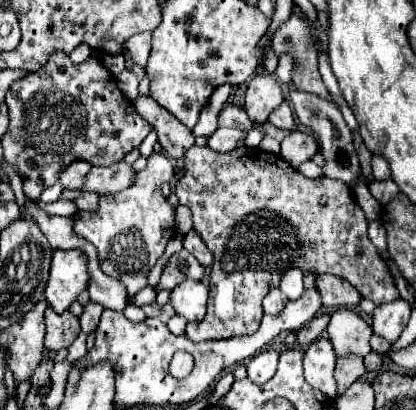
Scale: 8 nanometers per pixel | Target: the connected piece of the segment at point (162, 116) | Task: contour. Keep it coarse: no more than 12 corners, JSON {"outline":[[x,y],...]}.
{"outline":[[152,98],[136,110],[156,128],[164,154],[184,158],[194,134]]}

